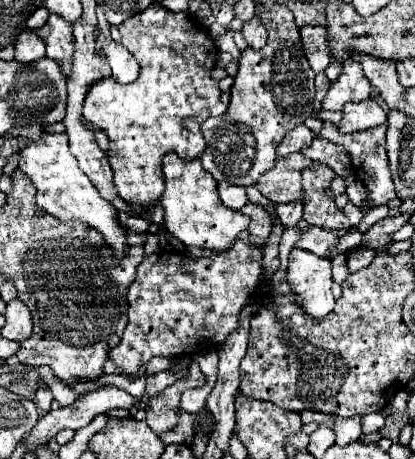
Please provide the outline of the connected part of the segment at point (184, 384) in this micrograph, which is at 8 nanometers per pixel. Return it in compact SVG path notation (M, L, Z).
M192 362L188 374L180 380L176 380L170 388L162 390L160 394L152 396L148 400L146 406L146 422L152 428L152 432L162 434L168 430L174 430L174 426L178 424L180 418L180 396L186 388L192 386L204 386L206 384L206 376L202 376L200 368L196 362Z

